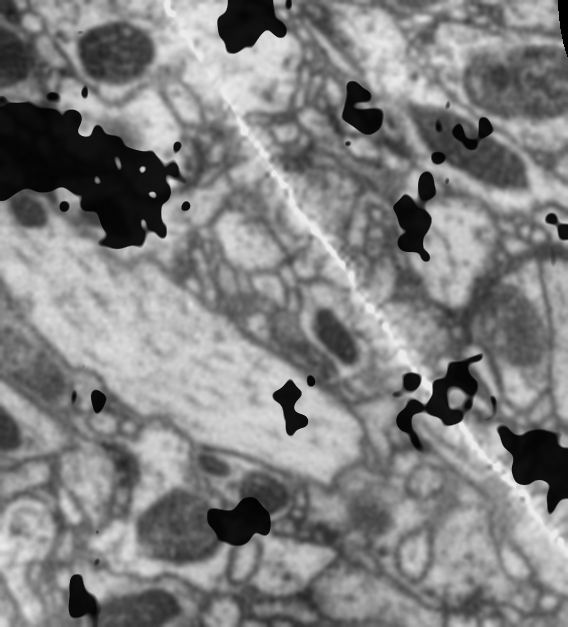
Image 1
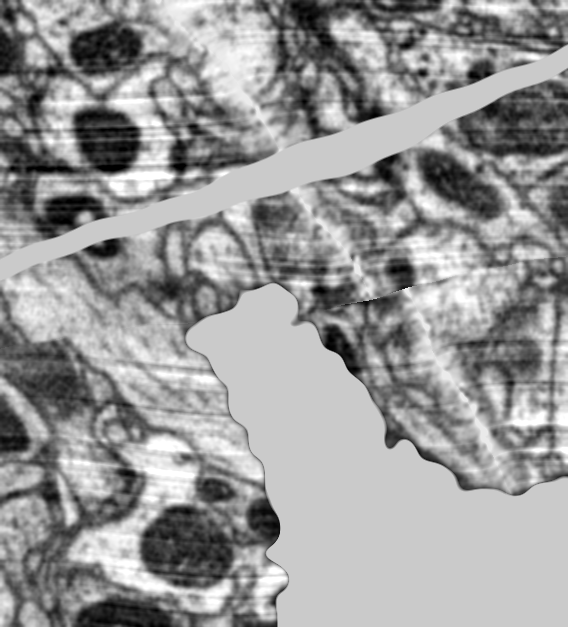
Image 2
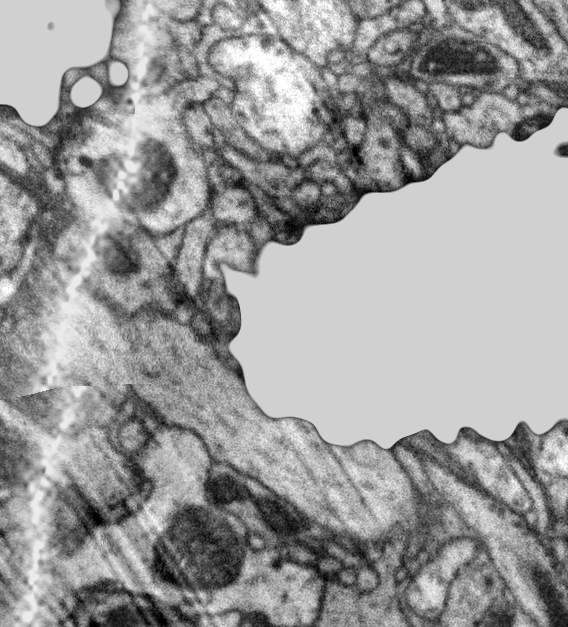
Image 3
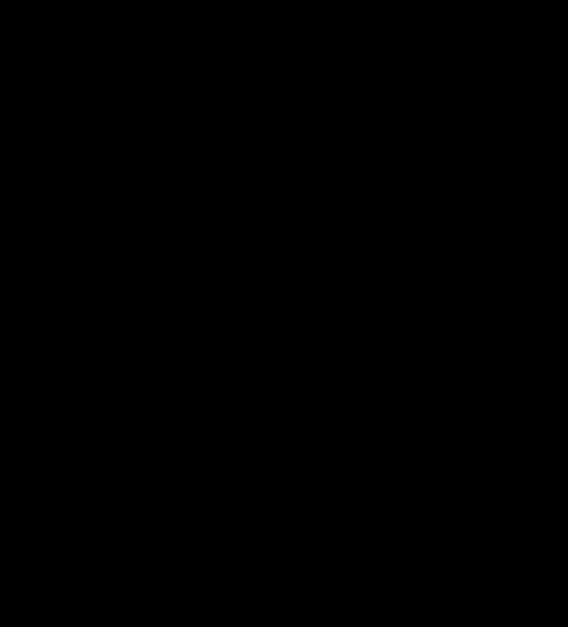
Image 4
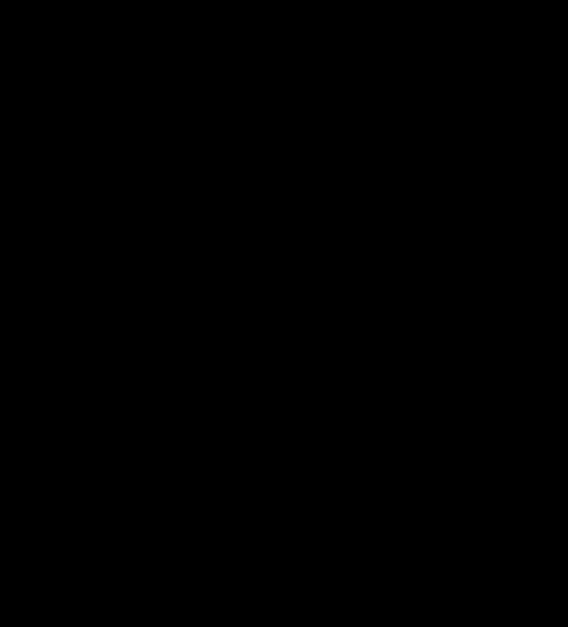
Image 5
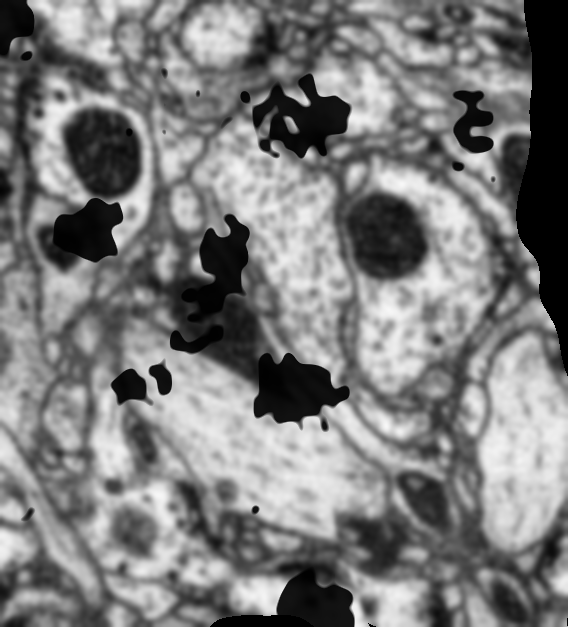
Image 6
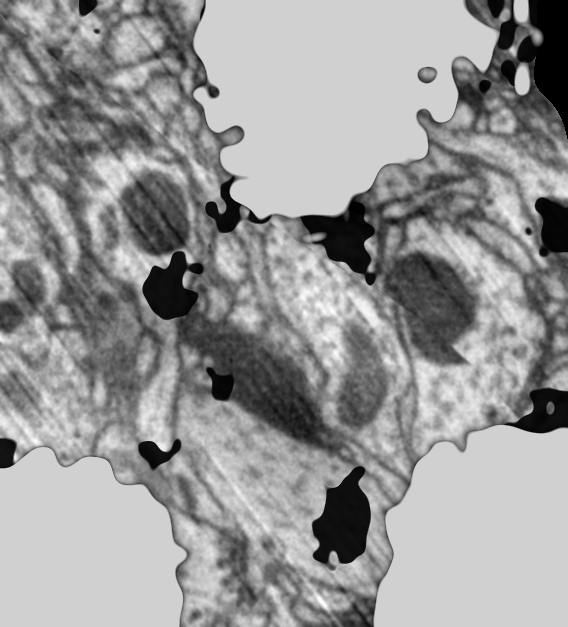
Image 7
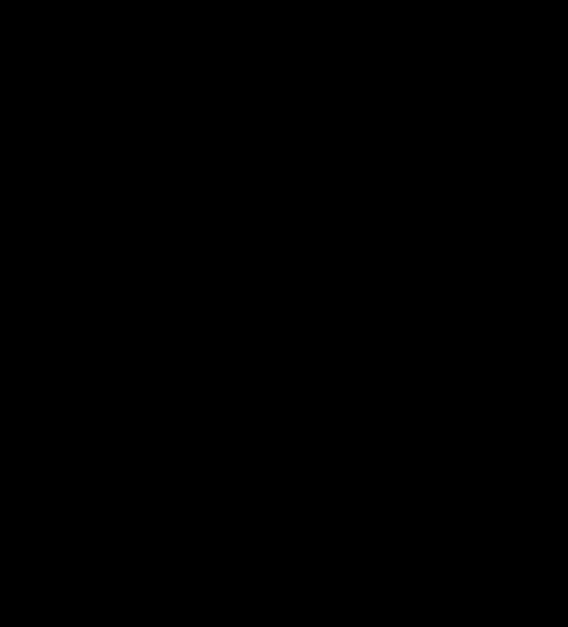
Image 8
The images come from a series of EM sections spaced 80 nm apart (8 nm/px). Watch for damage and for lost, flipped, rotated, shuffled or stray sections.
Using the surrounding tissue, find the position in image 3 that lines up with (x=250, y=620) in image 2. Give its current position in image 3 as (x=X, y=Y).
(x=257, y=623)

